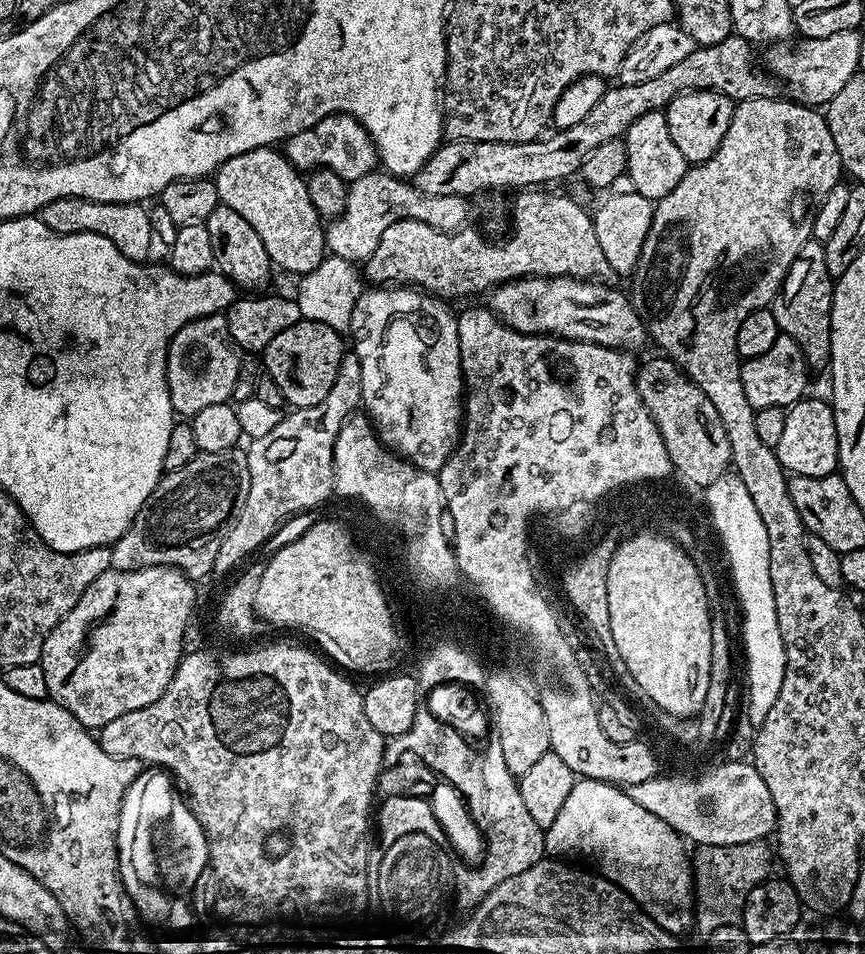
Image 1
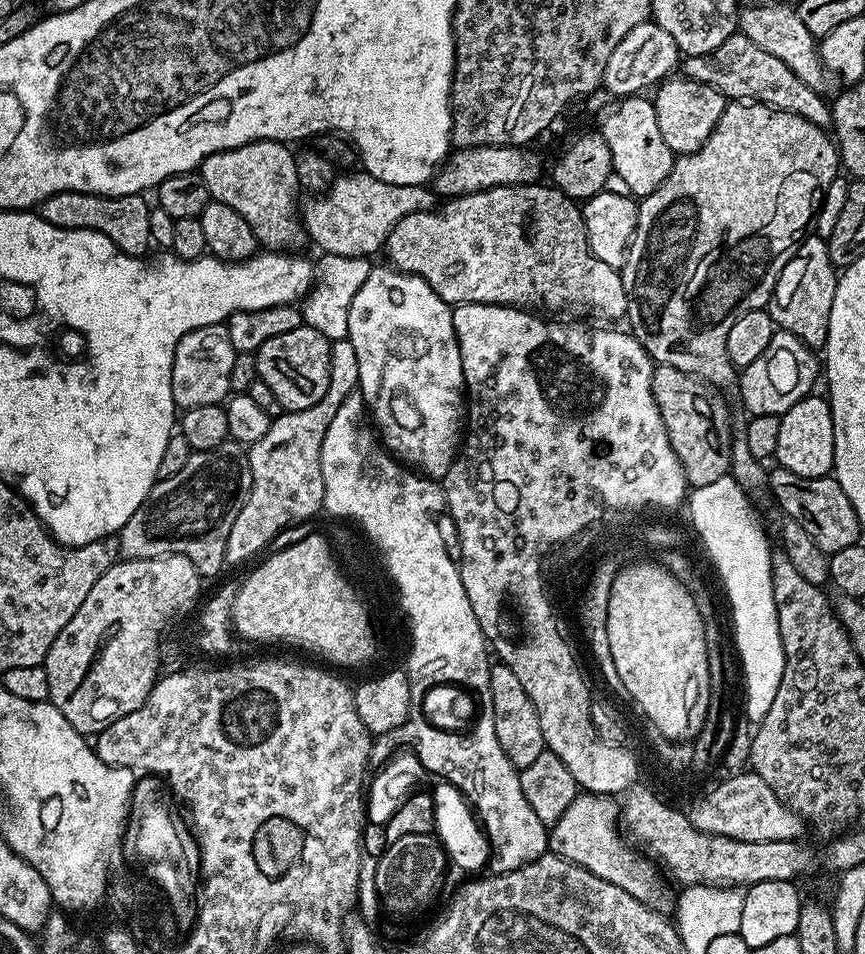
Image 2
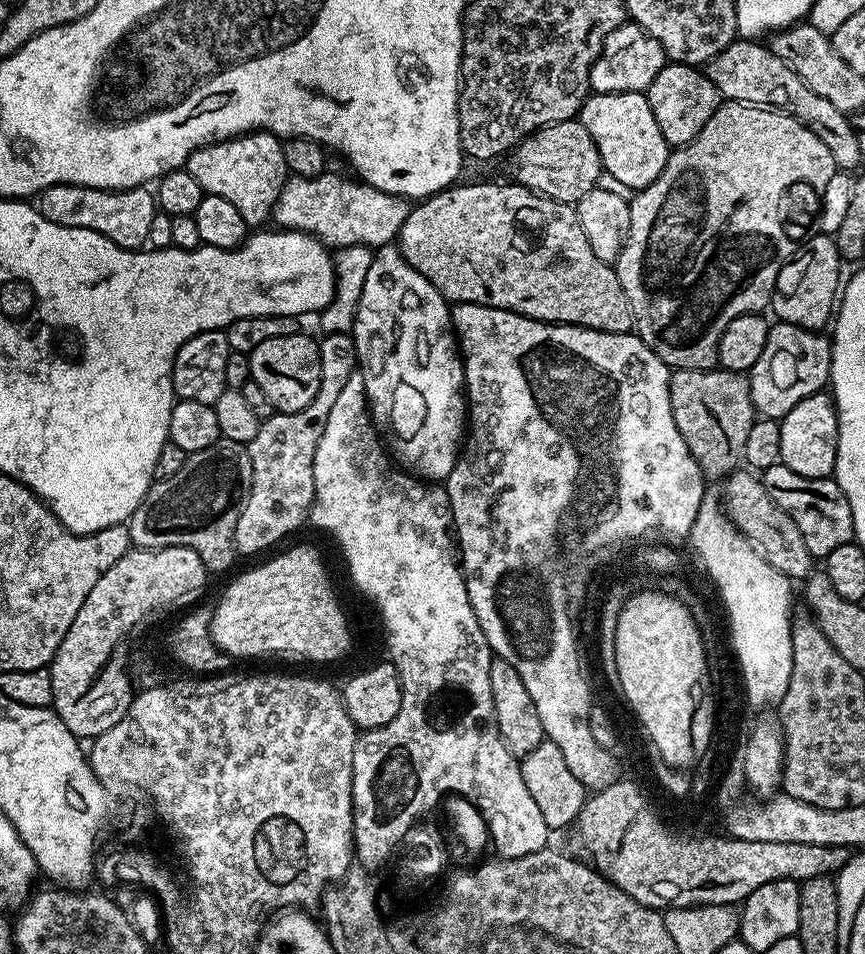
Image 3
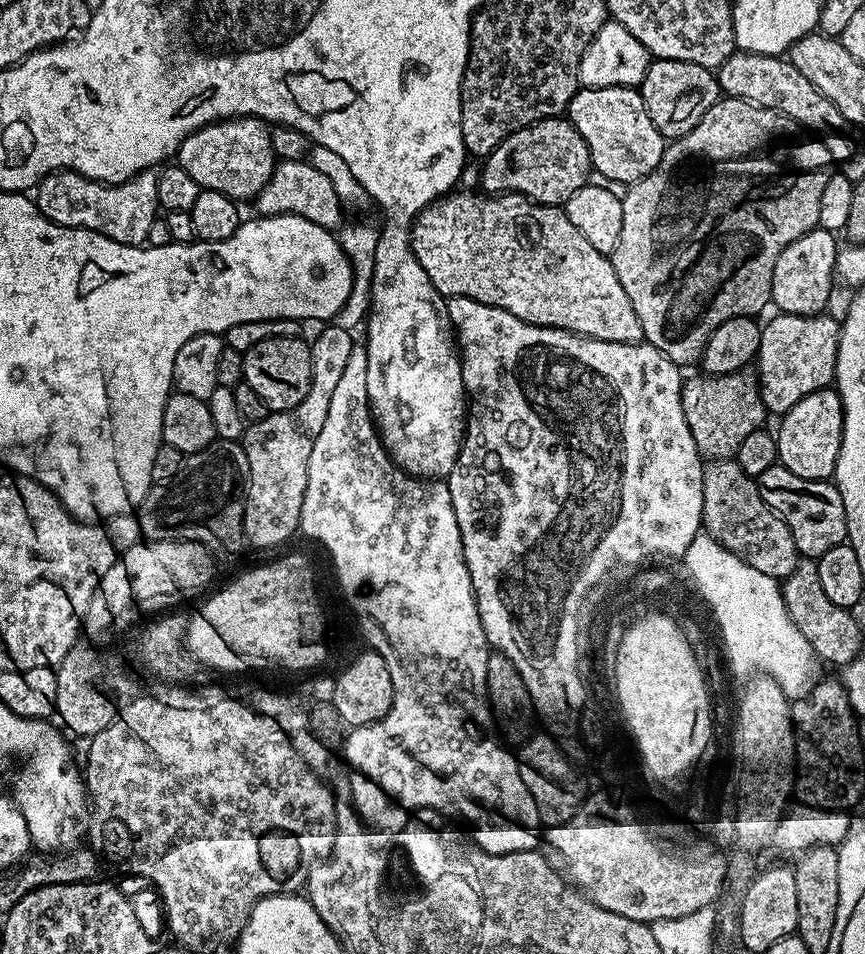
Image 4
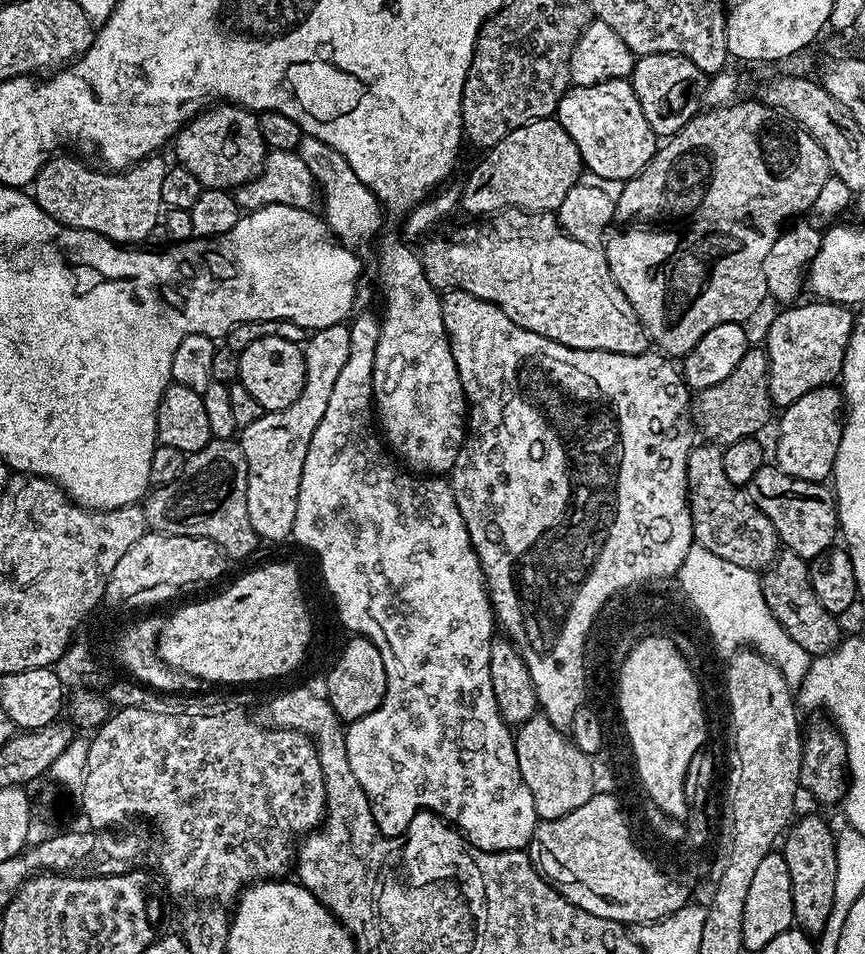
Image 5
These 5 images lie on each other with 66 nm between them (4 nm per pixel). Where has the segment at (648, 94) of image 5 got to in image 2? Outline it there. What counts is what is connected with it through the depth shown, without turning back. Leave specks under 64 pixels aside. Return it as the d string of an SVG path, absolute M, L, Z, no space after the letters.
M676 74L665 79L655 92L654 103L658 114L658 130L662 130L662 139L666 142L666 146L670 146L670 150L676 156L696 152L718 126L718 120L724 113L726 97L714 86L687 80L683 74Z

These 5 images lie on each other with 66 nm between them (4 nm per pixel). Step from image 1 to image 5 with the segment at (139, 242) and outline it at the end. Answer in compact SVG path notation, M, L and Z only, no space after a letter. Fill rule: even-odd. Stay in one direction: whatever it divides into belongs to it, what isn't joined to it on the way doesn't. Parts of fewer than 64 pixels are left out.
M65 154L53 155L42 166L34 181L34 199L40 209L70 228L85 228L88 232L97 232L107 240L115 240L121 246L136 246L139 240L147 241L152 234L152 227L161 219L162 205L162 178L166 178L169 165L163 164L160 158L145 158L139 164L133 164L123 174L104 174L108 176L92 176L88 180L88 172L80 160ZM88 192L92 200L100 208L91 208L88 205Z

